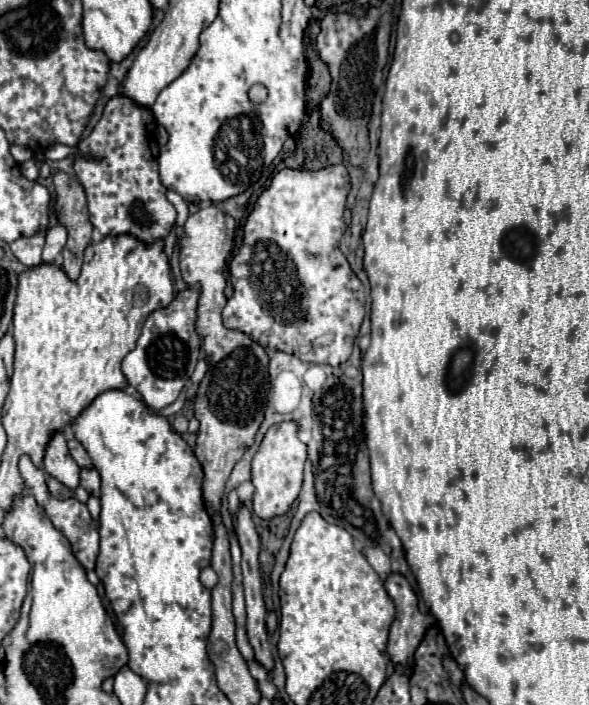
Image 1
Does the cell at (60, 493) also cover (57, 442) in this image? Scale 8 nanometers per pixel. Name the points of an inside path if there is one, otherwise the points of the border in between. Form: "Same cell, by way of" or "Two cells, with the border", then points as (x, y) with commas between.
Two cells, with the border (47, 475), (56, 478), (56, 480), (59, 481), (59, 483), (64, 484), (64, 486), (67, 486), (71, 491), (73, 491)

